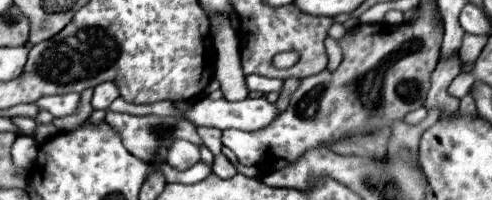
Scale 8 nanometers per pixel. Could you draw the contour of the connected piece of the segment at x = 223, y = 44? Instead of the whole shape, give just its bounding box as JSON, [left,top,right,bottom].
[211,16,249,102]

